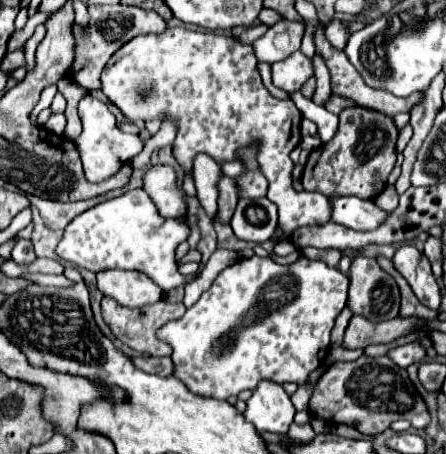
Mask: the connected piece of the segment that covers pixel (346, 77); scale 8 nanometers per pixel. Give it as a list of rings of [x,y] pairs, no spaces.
[[[321,24],[317,26],[317,32],[315,32],[315,48],[317,52],[323,54],[327,68],[331,70],[333,92],[341,92],[341,96],[349,96],[361,106],[371,106],[389,116],[395,116],[397,112],[411,112],[411,108],[421,100],[421,94],[417,92],[409,96],[409,100],[397,100],[397,96],[393,96],[387,90],[367,86],[363,76],[353,68],[353,64],[349,64],[345,52],[337,52],[327,42]]]

